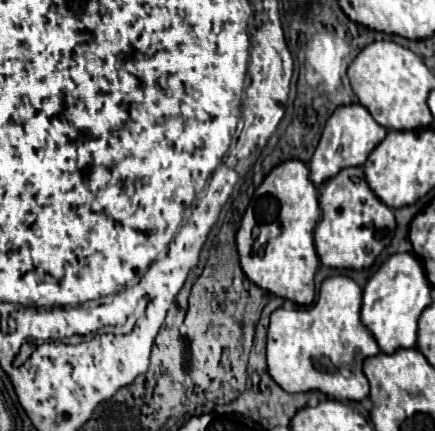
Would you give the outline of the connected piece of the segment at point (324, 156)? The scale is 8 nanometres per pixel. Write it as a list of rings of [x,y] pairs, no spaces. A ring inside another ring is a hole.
[[[351,104],[351,106],[339,106],[331,118],[327,120],[325,128],[323,128],[323,134],[321,134],[321,140],[319,140],[319,146],[309,162],[309,168],[311,168],[311,174],[309,178],[313,180],[315,186],[319,186],[321,182],[333,178],[339,170],[343,168],[349,168],[349,166],[361,166],[365,164],[369,152],[373,152],[373,148],[387,136],[387,130],[377,124],[373,120],[373,116],[369,114],[369,110],[361,104]]]

